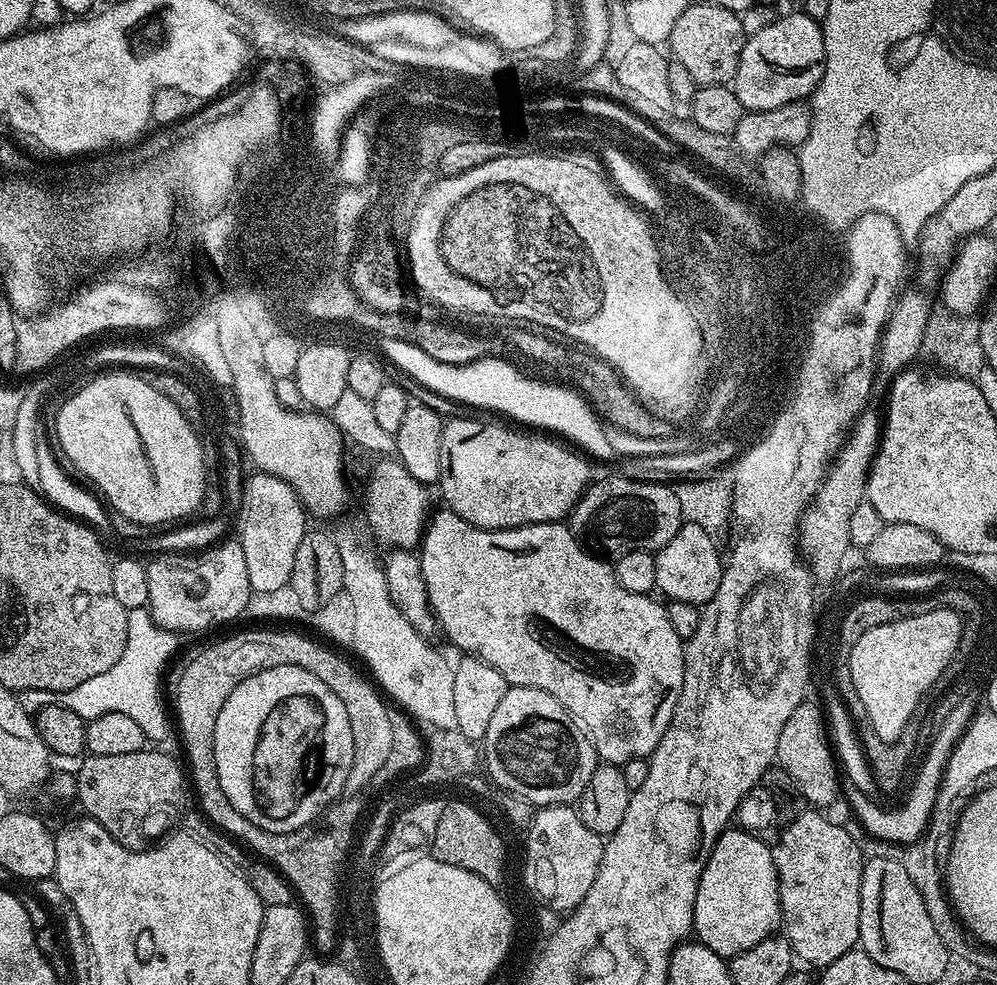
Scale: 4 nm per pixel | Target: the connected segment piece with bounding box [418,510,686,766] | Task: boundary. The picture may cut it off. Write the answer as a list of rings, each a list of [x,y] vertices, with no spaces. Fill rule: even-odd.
[[[443,510],[444,512],[433,511],[428,517],[428,523],[424,529],[424,538],[418,545],[418,557],[420,559],[420,568],[422,578],[425,582],[426,594],[429,598],[429,605],[432,612],[436,616],[436,622],[439,631],[450,643],[456,648],[461,648],[461,653],[475,654],[484,660],[490,666],[494,666],[498,670],[498,674],[502,674],[502,678],[506,678],[509,686],[517,688],[537,688],[546,694],[550,694],[559,702],[562,707],[571,714],[573,720],[580,725],[588,734],[588,739],[592,741],[592,745],[596,747],[596,755],[603,763],[623,766],[631,760],[643,760],[651,757],[654,749],[658,746],[658,742],[662,742],[662,734],[666,734],[666,730],[672,721],[674,710],[678,706],[678,698],[682,694],[682,686],[684,685],[684,649],[685,641],[678,638],[678,634],[674,634],[674,626],[670,626],[670,618],[668,617],[668,609],[659,599],[653,598],[651,595],[643,596],[642,594],[630,594],[630,590],[622,590],[622,586],[618,586],[618,578],[616,577],[615,567],[607,559],[601,558],[599,555],[593,554],[585,545],[577,540],[576,535],[572,533],[571,527],[564,522],[553,522],[551,524],[524,524],[520,528],[497,528],[489,530],[487,528],[475,528],[470,522],[466,522],[458,514],[454,514],[451,510]]]

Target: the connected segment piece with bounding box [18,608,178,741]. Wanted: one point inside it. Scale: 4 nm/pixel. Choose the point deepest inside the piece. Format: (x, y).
(132, 686)

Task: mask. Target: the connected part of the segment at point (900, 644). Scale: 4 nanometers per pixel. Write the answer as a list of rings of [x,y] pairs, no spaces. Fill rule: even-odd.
[[[950,608],[923,611],[917,616],[900,616],[888,624],[874,626],[874,630],[866,630],[854,642],[854,650],[848,652],[850,664],[846,675],[855,699],[860,699],[859,707],[870,714],[870,726],[884,740],[892,740],[892,736],[900,733],[904,720],[908,720],[908,712],[912,712],[912,704],[916,704],[916,696],[936,680],[936,672],[944,668],[953,650],[958,650],[961,614]]]

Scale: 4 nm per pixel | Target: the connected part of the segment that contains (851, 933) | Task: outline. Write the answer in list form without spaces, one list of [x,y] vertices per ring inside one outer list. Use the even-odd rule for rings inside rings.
[[[820,810],[804,812],[774,844],[776,873],[780,883],[780,915],[782,932],[788,937],[797,961],[827,966],[833,964],[842,954],[853,951],[860,942],[860,887],[866,863],[860,857],[862,848],[852,839],[847,827],[835,824],[824,817]]]

